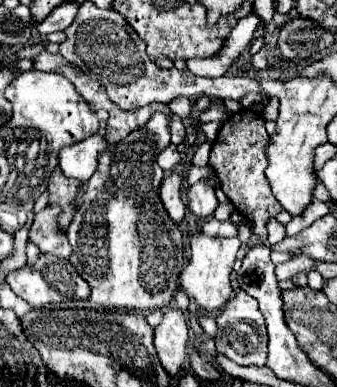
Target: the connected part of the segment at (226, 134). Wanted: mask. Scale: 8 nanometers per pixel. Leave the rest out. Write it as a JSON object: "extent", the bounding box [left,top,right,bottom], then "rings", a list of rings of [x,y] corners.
{"extent":[209,110,283,242],"rings":[[[241,110],[233,114],[229,120],[223,122],[209,156],[209,164],[219,178],[221,190],[231,200],[231,204],[239,210],[241,216],[253,222],[253,234],[259,242],[267,240],[267,220],[275,218],[283,208],[273,196],[269,188],[269,180],[265,176],[267,168],[267,148],[269,148],[269,134],[265,130],[265,120],[259,118],[261,114],[251,110]]]}

